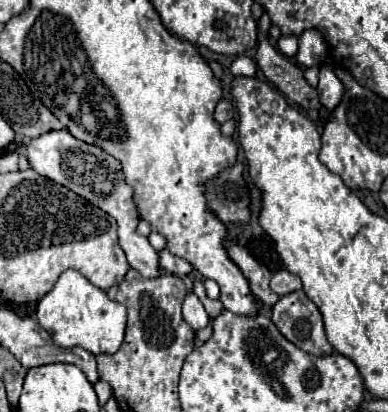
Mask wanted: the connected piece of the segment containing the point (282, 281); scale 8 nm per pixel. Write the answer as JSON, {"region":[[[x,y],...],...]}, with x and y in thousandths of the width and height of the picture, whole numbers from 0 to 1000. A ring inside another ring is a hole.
{"region":[[[716,655],[701,680],[696,680],[696,699],[716,714],[716,718],[732,718],[732,714],[747,714],[747,709],[763,709],[778,699],[778,680],[742,660],[742,655]]]}

